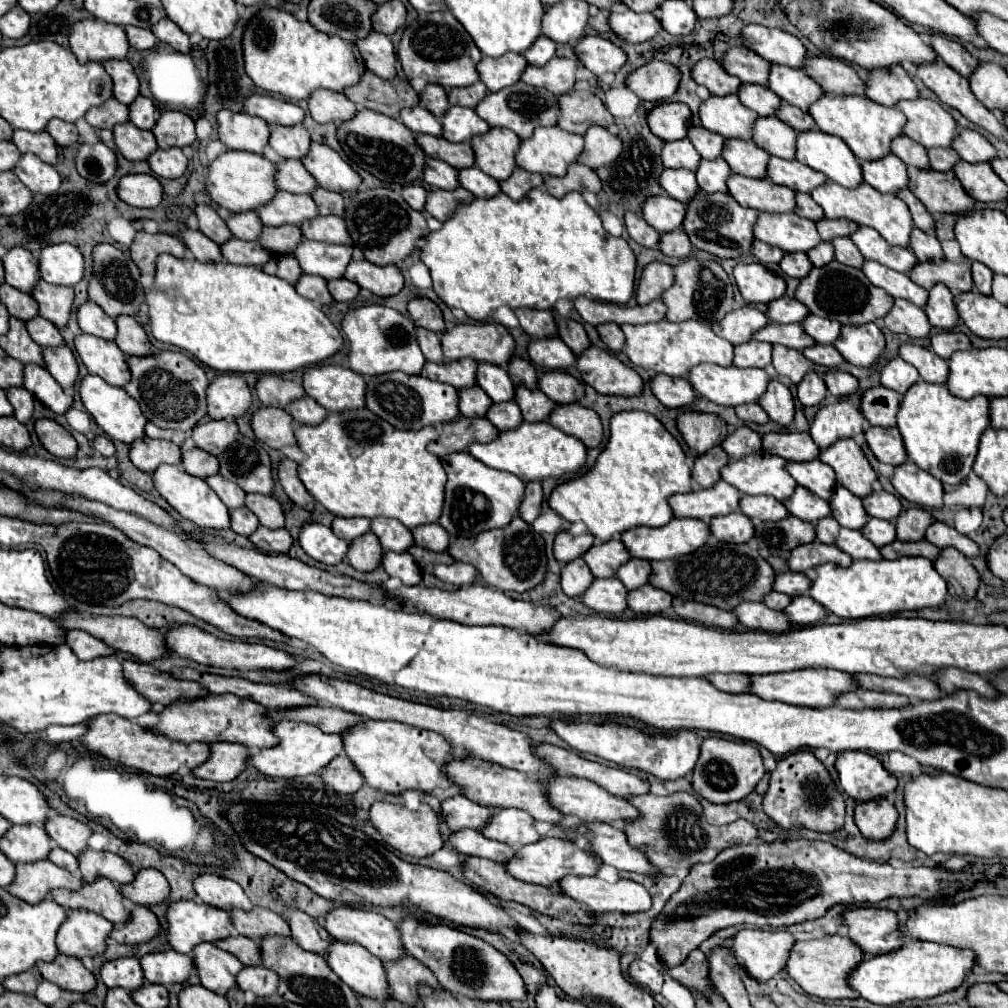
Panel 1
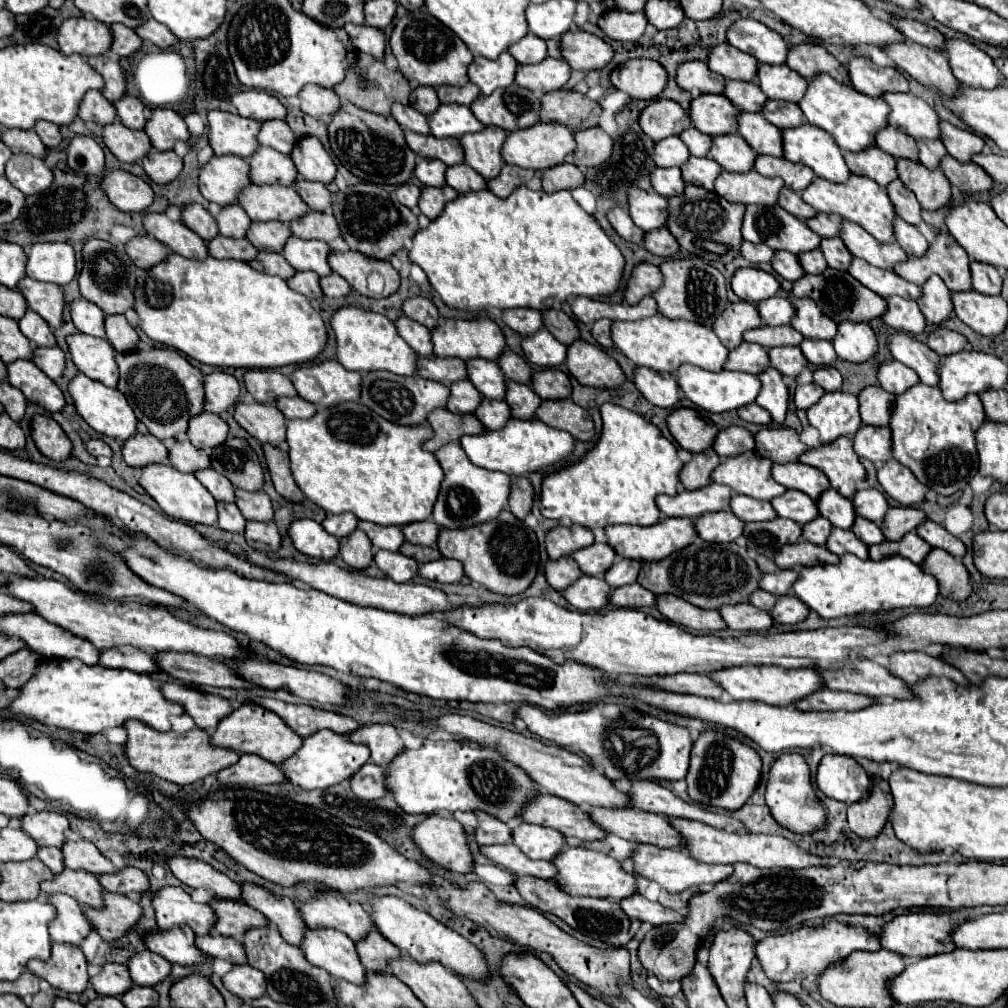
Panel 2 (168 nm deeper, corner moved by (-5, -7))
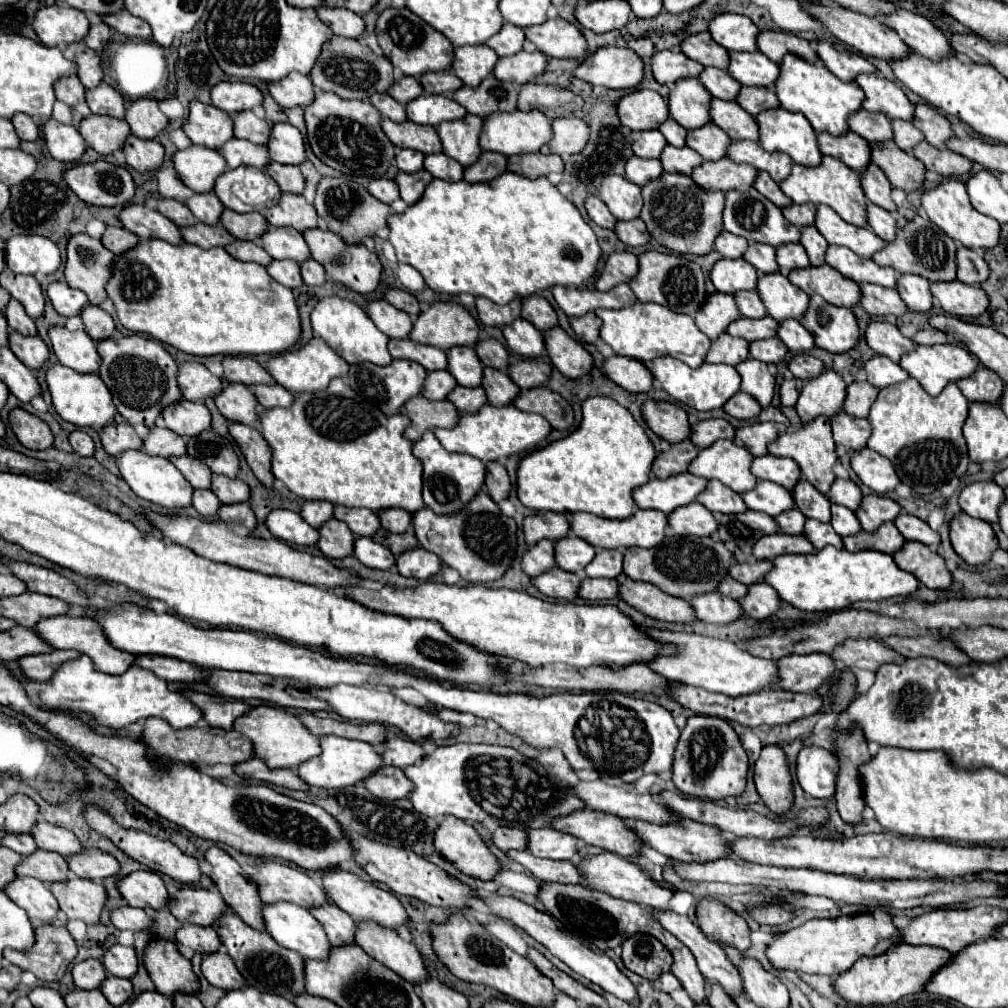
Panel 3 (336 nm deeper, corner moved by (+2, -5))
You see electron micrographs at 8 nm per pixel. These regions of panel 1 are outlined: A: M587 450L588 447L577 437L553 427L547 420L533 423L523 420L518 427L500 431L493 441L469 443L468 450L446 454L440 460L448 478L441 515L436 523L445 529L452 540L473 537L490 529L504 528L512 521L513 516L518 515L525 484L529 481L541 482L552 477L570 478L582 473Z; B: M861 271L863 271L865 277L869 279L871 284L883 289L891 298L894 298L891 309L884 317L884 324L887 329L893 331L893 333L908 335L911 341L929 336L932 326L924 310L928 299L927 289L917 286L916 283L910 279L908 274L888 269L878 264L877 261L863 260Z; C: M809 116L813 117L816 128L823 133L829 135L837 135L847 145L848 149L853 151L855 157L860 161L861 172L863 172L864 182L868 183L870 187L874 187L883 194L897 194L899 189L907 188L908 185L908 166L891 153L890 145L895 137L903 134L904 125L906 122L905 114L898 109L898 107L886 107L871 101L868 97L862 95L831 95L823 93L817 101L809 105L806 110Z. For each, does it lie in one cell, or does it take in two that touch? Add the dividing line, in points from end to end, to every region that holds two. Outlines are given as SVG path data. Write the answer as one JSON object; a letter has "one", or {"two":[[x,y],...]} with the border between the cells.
{"A":{"two":[[467,451],[488,466],[508,471],[526,483]]},"B":{"two":[[894,299],[900,297],[923,308]]},"C":{"two":[[890,152],[888,155],[860,162]]}}

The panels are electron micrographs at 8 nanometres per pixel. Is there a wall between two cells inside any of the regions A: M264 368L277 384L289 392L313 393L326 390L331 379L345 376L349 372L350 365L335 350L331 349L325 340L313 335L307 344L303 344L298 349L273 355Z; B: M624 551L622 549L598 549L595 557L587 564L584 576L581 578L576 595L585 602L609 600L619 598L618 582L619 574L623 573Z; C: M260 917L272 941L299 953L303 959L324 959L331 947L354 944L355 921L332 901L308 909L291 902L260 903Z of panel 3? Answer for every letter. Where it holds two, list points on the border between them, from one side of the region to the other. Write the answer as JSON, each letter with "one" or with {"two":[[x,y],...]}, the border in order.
{"A":"one","B":{"two":[[585,575],[600,577],[615,579]]},"C":{"two":[[308,909],[307,911],[322,928],[328,942],[332,946]]}}

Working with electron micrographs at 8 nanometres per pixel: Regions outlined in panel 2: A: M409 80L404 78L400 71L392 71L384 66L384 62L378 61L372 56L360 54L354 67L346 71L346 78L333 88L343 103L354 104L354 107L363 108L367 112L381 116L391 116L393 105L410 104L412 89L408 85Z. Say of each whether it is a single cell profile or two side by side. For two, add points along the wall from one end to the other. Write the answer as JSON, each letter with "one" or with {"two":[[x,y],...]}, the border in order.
{"A":"one"}

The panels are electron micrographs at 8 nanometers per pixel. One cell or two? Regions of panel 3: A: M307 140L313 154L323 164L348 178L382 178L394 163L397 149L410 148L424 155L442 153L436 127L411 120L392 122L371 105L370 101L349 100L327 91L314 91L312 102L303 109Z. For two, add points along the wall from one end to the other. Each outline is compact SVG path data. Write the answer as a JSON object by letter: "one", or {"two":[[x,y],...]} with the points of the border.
{"A":{"two":[[382,117],[379,122],[380,128],[397,148]]}}

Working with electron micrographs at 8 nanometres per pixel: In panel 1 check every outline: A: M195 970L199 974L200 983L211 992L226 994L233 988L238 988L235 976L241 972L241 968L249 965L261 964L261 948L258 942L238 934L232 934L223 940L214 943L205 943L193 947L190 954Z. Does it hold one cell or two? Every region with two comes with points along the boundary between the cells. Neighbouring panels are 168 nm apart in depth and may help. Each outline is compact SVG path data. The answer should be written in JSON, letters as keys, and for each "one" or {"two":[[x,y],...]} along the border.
{"A":{"two":[[213,944],[230,952],[244,965]]}}

